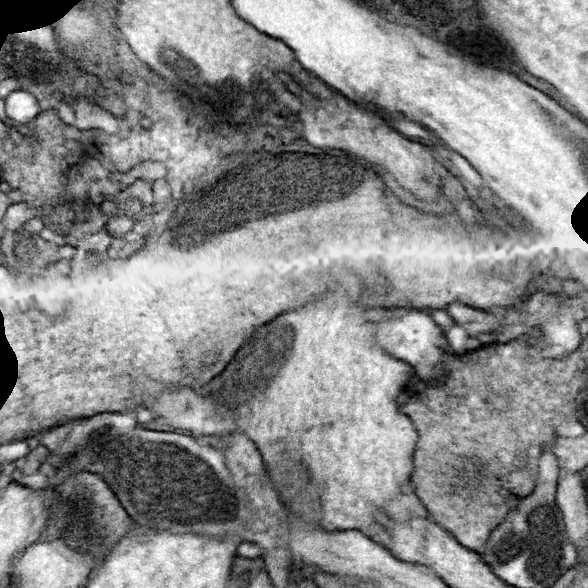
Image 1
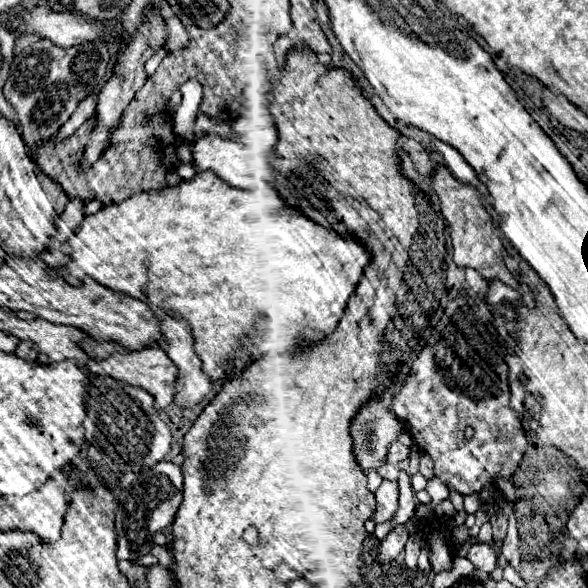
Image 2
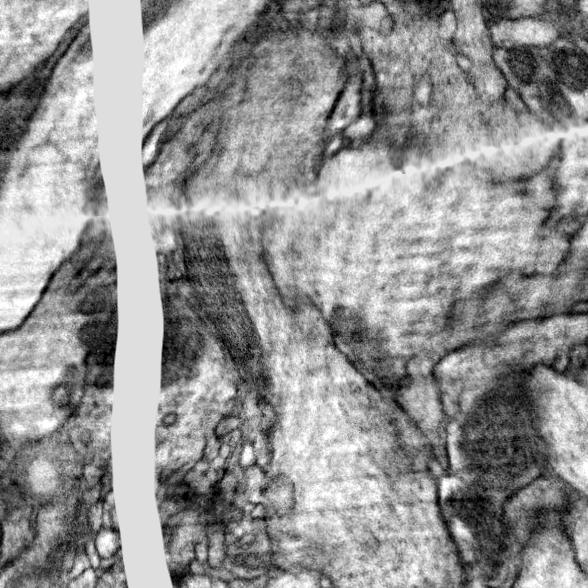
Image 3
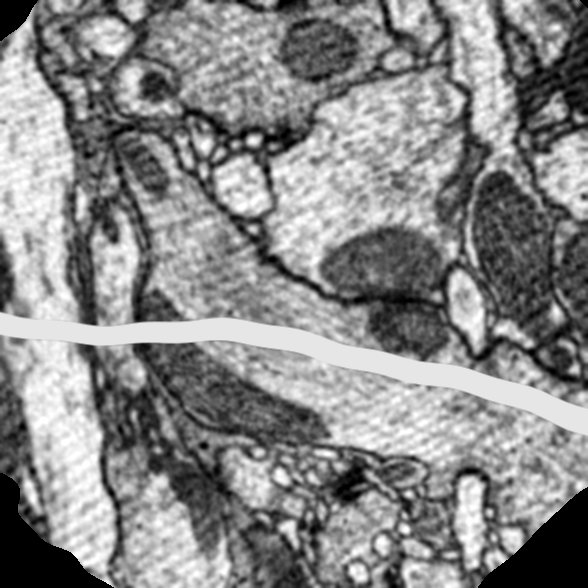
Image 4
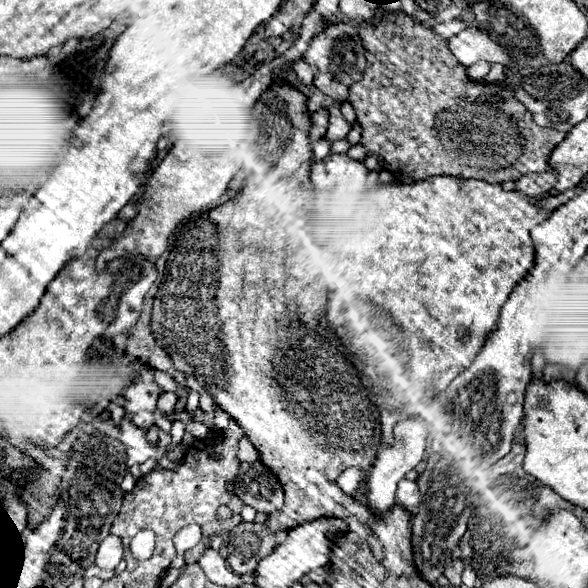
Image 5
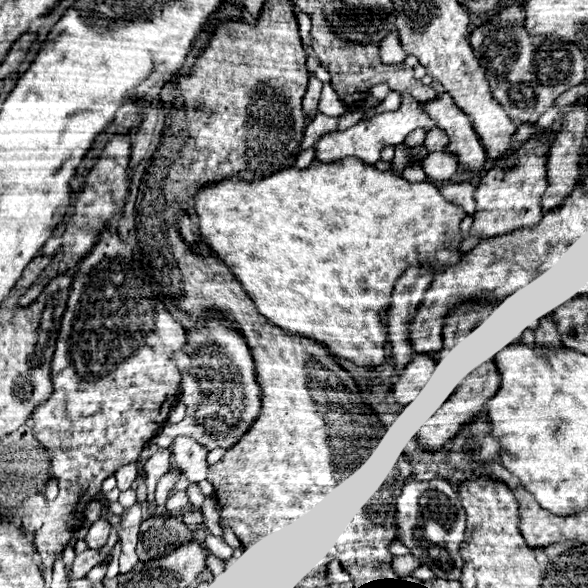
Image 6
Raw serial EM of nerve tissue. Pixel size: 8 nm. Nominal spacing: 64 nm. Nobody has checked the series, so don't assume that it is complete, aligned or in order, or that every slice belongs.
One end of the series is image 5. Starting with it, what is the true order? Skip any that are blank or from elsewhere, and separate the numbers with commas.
5, 4, 1, 3, 2, 6

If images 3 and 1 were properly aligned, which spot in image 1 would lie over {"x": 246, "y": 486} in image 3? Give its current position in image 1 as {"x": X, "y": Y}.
{"x": 91, "y": 233}

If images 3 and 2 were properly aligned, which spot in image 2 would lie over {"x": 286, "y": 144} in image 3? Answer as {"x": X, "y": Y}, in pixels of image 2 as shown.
{"x": 319, "y": 171}

